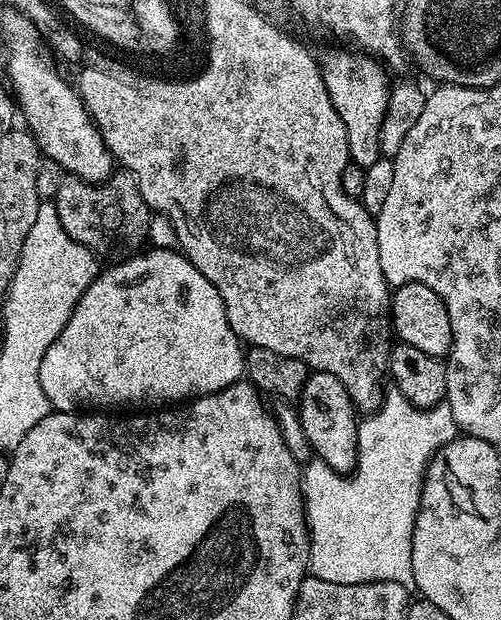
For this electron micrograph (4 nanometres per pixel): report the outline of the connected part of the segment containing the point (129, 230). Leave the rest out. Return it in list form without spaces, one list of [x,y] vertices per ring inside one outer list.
[[[116,170],[103,183],[86,183],[85,180],[68,174],[61,181],[60,189],[58,189],[53,202],[57,209],[57,215],[61,217],[61,225],[65,225],[65,233],[69,233],[69,237],[73,237],[73,241],[88,247],[100,260],[122,261],[136,254],[147,243],[153,212],[141,197],[141,189],[137,185],[137,181],[128,171]]]

